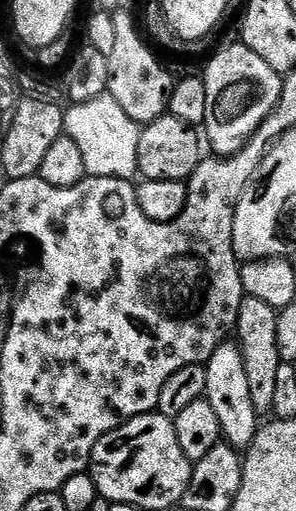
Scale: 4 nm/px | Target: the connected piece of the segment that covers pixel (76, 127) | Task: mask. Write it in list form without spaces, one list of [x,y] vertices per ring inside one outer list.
[[[99,95],[84,103],[68,106],[63,117],[63,129],[70,139],[77,141],[77,149],[81,149],[88,176],[100,175],[128,181],[136,178],[141,127],[132,121],[125,109],[121,109],[121,105],[117,105],[112,95]]]

